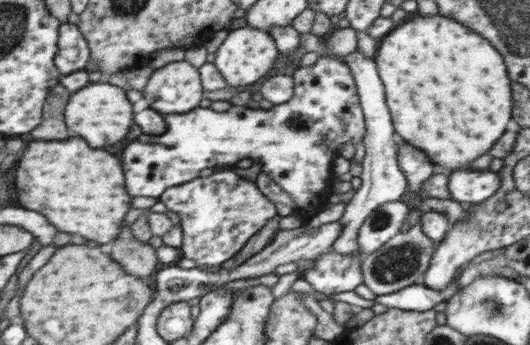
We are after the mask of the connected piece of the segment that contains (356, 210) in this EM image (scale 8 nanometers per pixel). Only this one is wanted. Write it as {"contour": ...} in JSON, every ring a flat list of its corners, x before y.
{"contour":[[356,49,353,53,343,56,343,61,350,67,358,91,359,103,365,112,366,135,362,139,364,155,359,163,361,173,358,177,361,179,361,184,345,204,341,219,338,220,342,226,341,232,330,247,337,255,359,255,362,257,363,253,359,250,357,240,355,240,357,229,362,226,370,211,379,204,398,200,408,183,397,165,397,139,384,100,384,88,379,80,373,57,365,57]]}

